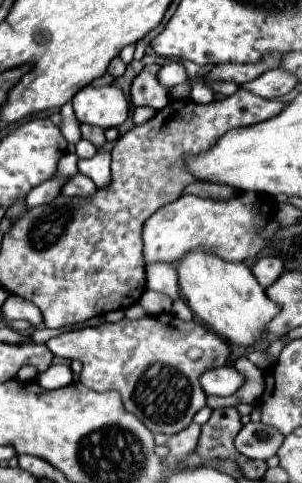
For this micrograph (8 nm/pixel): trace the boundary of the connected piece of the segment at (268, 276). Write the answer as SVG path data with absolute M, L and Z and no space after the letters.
M277 256L259 258L259 262L253 266L253 274L263 288L269 288L281 276L281 272L283 272L283 262Z

